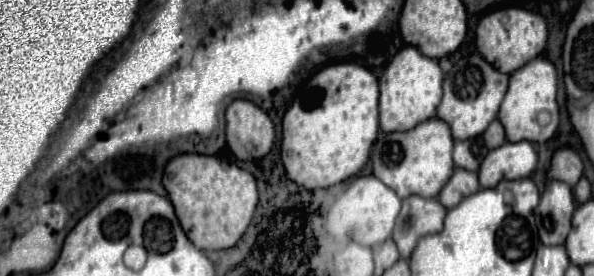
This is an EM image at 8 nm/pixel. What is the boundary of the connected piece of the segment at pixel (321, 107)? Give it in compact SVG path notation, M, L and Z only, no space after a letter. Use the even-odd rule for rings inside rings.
M337 63L311 77L283 117L281 161L291 181L305 189L323 189L357 175L377 139L377 99L377 79L361 65Z

